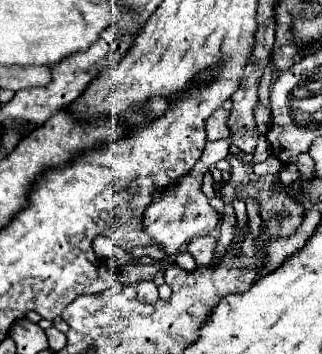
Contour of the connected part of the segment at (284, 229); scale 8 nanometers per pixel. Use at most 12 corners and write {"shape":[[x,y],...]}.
{"shape":[[256,176],[242,186],[244,198],[260,200],[268,230],[284,238],[304,218],[304,206],[274,176]]}

